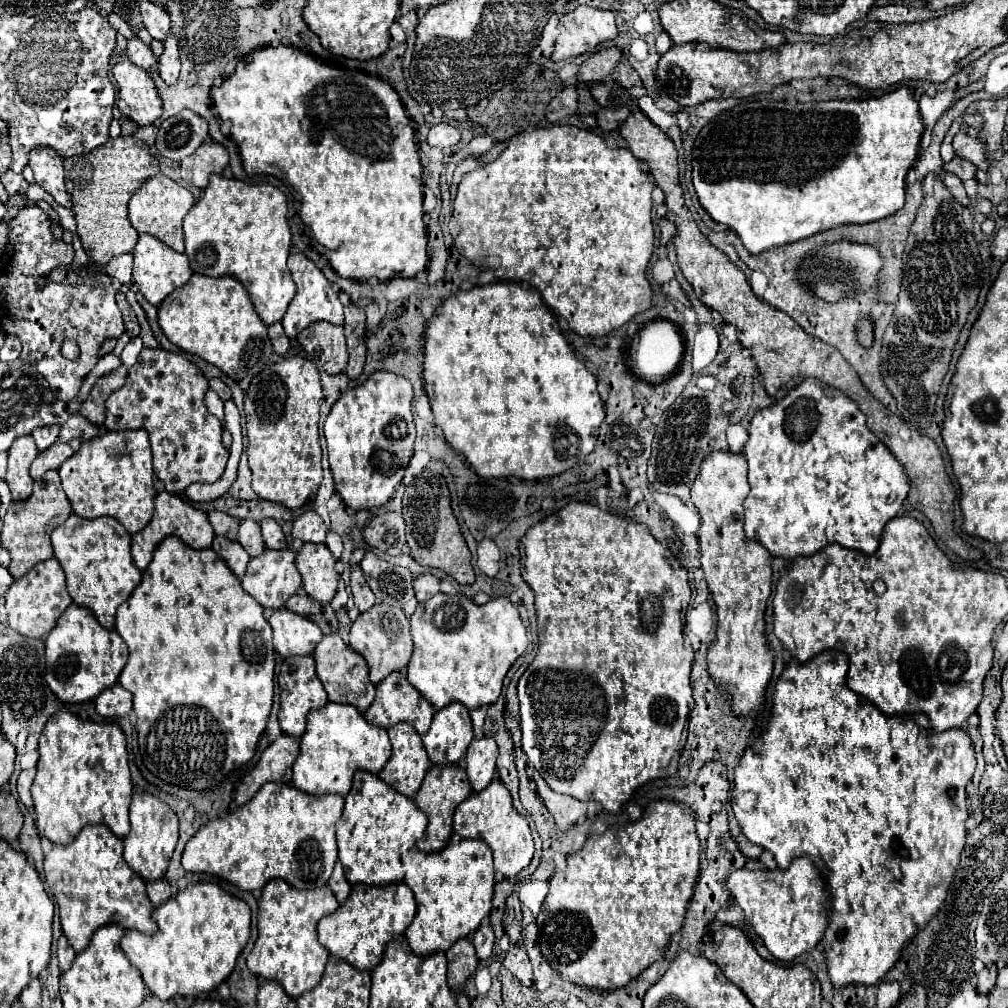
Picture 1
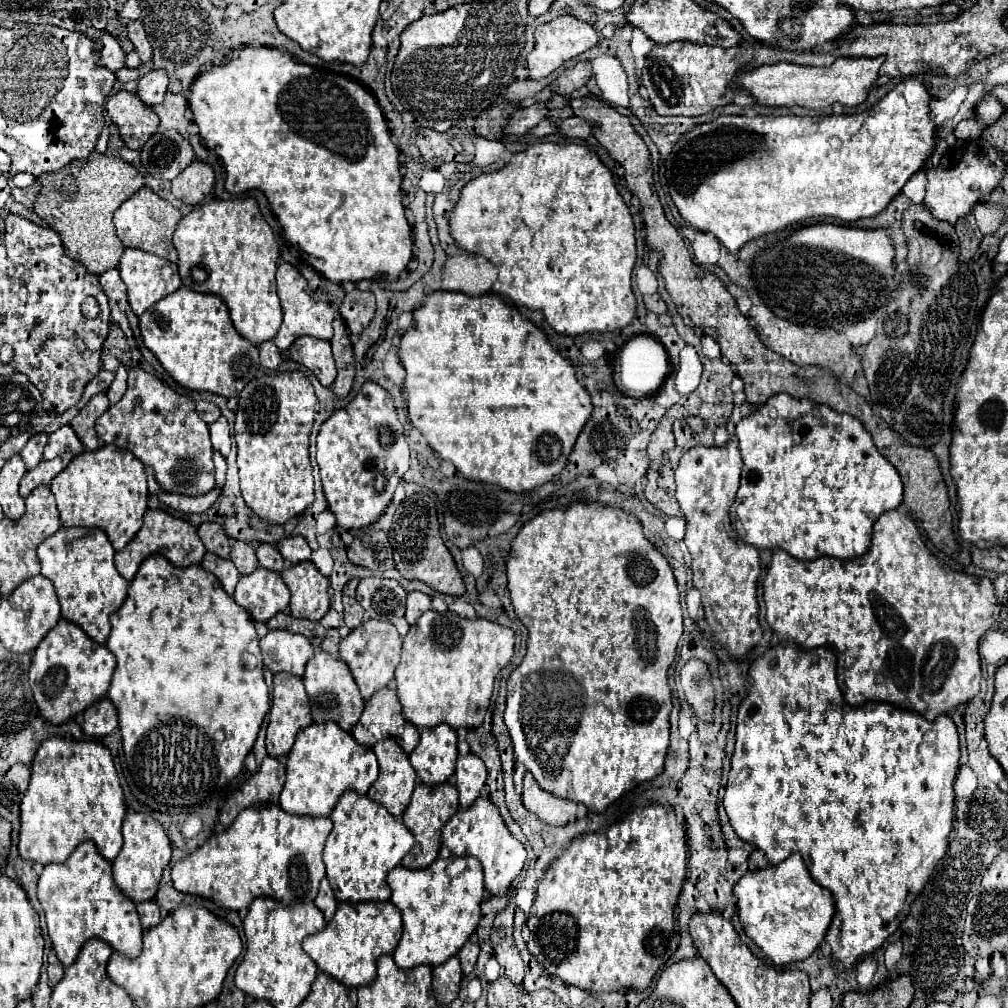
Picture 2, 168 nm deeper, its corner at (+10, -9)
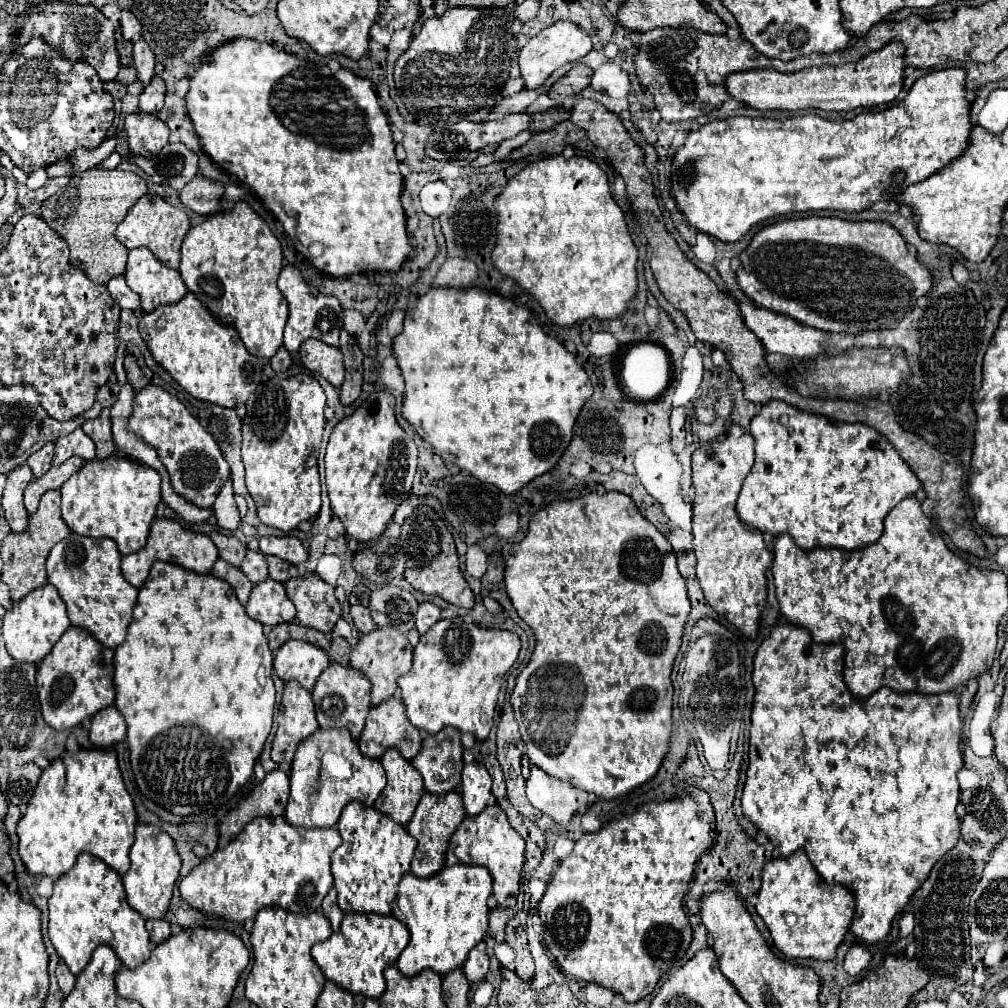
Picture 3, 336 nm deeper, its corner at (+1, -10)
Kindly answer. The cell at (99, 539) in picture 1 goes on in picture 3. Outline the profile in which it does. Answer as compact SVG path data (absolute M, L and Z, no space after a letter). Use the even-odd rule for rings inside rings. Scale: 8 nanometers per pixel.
M69 533L69 537L59 541L47 557L47 581L65 601L71 625L89 631L109 649L115 649L125 641L137 603L137 589L123 579L119 563L121 553L113 539L91 539L77 533Z

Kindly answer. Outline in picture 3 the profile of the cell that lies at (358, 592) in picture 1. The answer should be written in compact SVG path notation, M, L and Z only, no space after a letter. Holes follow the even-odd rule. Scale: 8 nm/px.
M353 605L353 607L351 607L351 617L353 617L355 627L357 627L361 633L371 633L371 631L375 629L375 623L373 623L367 607L363 607L363 605Z

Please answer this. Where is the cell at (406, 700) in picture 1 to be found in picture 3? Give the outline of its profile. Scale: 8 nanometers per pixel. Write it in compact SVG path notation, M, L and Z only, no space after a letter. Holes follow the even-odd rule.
M391 697L385 703L381 703L377 707L371 707L371 711L367 715L365 729L363 729L357 745L359 745L359 751L365 757L371 757L371 759L379 759L381 757L381 747L383 747L383 749L397 749L407 761L411 761L421 749L421 733L419 733L417 727L413 727L409 723L409 719L405 715L403 701L397 699L397 697Z

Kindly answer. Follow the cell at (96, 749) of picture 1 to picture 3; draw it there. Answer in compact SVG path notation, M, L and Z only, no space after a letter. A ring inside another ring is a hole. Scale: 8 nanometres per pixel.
M80 749L73 755L65 753L55 759L41 773L27 813L17 823L19 855L27 873L35 877L47 875L59 879L73 867L79 853L97 855L119 875L125 875L131 865L129 849L133 845L135 825L137 813L123 785L115 751Z

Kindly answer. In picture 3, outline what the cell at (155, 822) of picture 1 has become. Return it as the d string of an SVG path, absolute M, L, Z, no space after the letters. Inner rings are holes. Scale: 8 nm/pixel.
M139 823L135 829L135 843L131 847L131 867L123 877L127 891L127 903L137 909L143 919L161 919L173 895L173 885L181 871L181 859L175 851L173 839L155 825Z

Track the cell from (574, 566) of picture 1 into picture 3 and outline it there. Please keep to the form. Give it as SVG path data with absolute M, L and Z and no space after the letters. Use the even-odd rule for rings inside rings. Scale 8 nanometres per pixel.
M609 491L605 495L589 493L579 499L569 501L553 501L551 505L539 509L531 521L529 531L523 537L523 541L513 545L503 545L503 561L505 561L505 591L517 609L519 617L533 629L535 633L535 651L531 655L531 661L527 667L519 673L515 689L511 693L511 705L515 711L515 719L519 723L521 737L527 745L527 755L531 763L541 767L543 771L549 771L549 775L557 779L565 779L573 787L579 787L583 791L595 793L601 799L615 799L631 789L647 783L657 769L661 767L661 761L669 749L669 735L671 735L671 697L673 697L673 685L671 685L671 669L675 655L681 645L683 625L689 615L689 599L687 599L687 587L685 579L677 571L675 553L663 533L655 529L635 507L635 501L619 491Z

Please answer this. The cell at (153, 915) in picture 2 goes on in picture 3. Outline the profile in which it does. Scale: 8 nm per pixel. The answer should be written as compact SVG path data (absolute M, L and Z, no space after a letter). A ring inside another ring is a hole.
M155 919L155 921L147 921L147 931L151 935L151 941L155 945L159 945L161 941L165 941L171 935L171 925L165 919Z

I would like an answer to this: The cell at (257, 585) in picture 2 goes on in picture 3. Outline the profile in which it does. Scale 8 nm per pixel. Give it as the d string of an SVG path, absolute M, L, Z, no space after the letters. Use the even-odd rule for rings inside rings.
M273 579L253 587L245 611L251 619L271 627L279 623L291 623L295 619L295 607L285 595L285 585Z

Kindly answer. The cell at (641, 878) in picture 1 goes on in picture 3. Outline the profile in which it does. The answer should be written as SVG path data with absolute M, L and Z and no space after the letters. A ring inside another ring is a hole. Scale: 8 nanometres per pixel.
M699 789L697 793L687 793L683 797L673 797L671 801L661 801L661 803L647 803L635 809L633 815L621 817L619 821L611 821L607 825L603 825L599 831L595 833L585 833L581 839L575 841L575 849L571 855L567 855L561 863L559 869L555 871L553 879L549 881L549 887L543 895L543 899L539 901L539 915L541 921L545 923L545 947L553 953L553 957L557 959L559 969L565 975L573 975L575 979L581 981L595 981L615 993L619 993L627 1003L639 1001L645 995L653 993L657 981L661 979L661 975L665 971L669 971L669 967L681 959L689 947L691 941L691 925L689 919L683 911L683 897L689 889L689 881L693 877L693 867L697 863L697 859L707 853L713 847L713 825L715 825L715 813L713 813L713 805L709 801L709 795L705 795L703 789Z

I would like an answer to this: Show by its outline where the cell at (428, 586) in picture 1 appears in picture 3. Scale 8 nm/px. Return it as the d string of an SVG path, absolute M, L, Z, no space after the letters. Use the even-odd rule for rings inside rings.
M421 603L415 619L417 619L419 633L425 635L431 629L431 625L435 625L441 619L441 609L437 605L433 605L433 603Z

